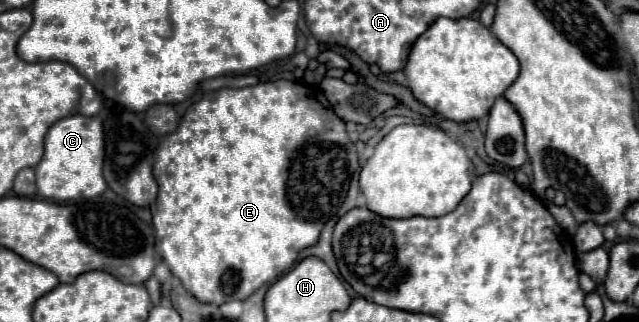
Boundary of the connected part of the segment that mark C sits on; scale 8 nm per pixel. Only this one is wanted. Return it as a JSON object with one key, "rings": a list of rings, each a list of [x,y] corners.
{"rings":[[[67,116],[55,122],[45,136],[45,154],[35,166],[37,196],[55,202],[69,202],[77,198],[95,198],[105,192],[103,178],[103,118],[101,116]]]}

